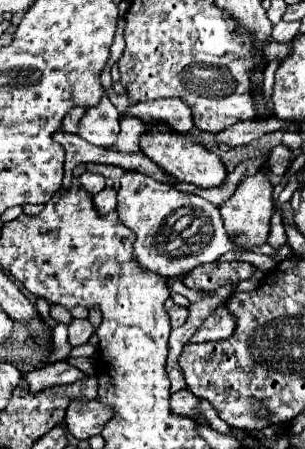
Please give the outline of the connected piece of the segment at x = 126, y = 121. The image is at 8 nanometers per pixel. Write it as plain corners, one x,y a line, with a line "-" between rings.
128,115
120,116
120,132
118,141
108,149
122,153
140,153
140,138
146,131
146,125

